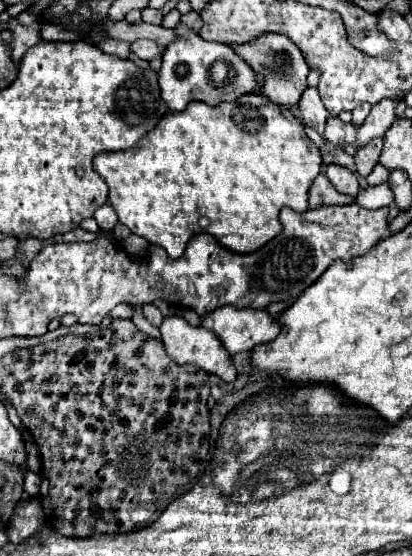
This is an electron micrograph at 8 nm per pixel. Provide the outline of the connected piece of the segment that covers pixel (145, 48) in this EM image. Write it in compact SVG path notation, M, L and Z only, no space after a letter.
M137 39L133 45L131 45L131 51L139 57L139 59L145 59L145 61L151 61L153 57L161 55L161 47L157 47L157 43L149 41L149 39Z

